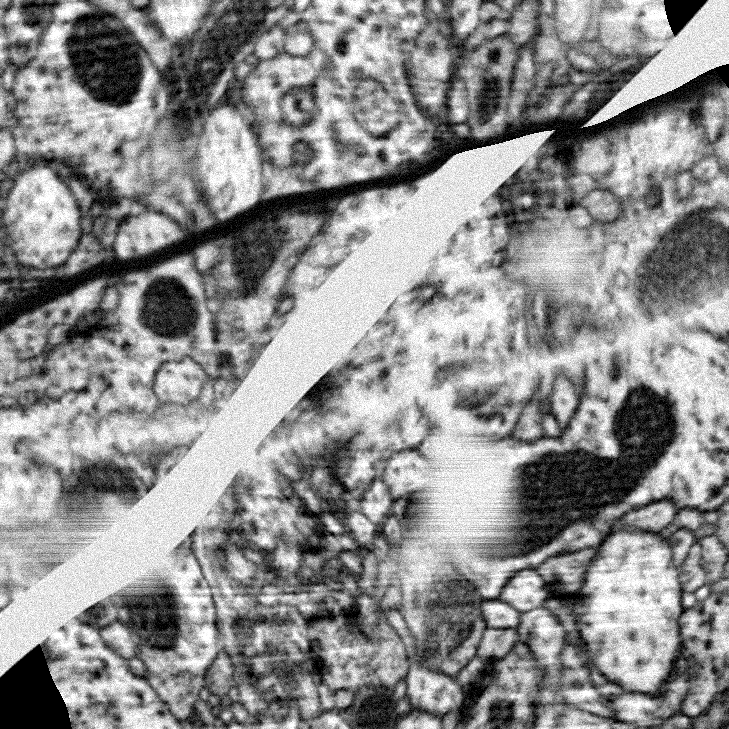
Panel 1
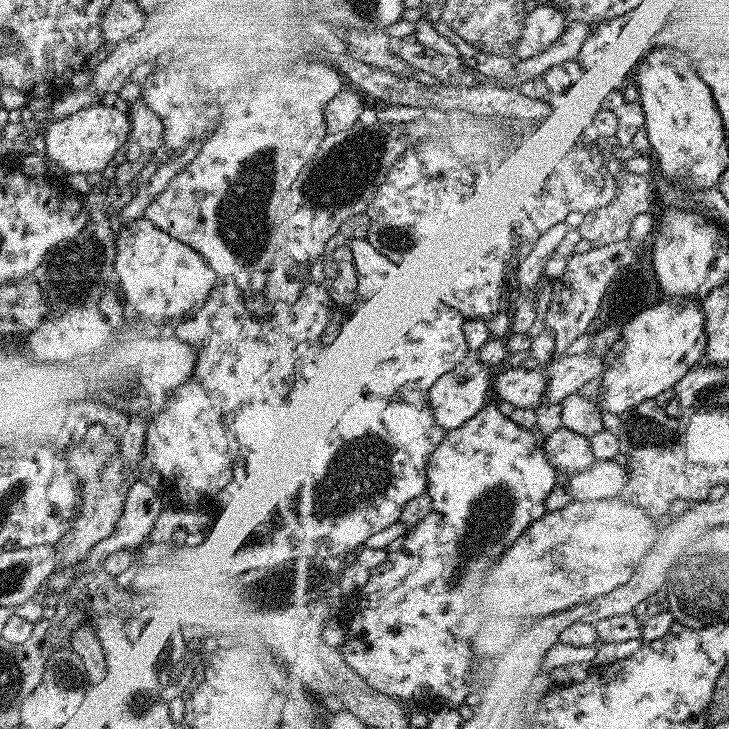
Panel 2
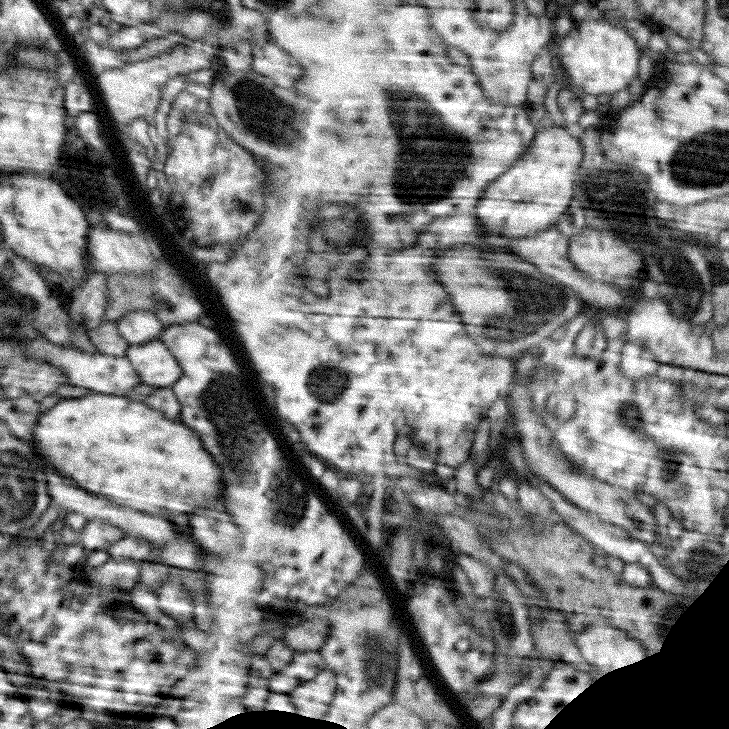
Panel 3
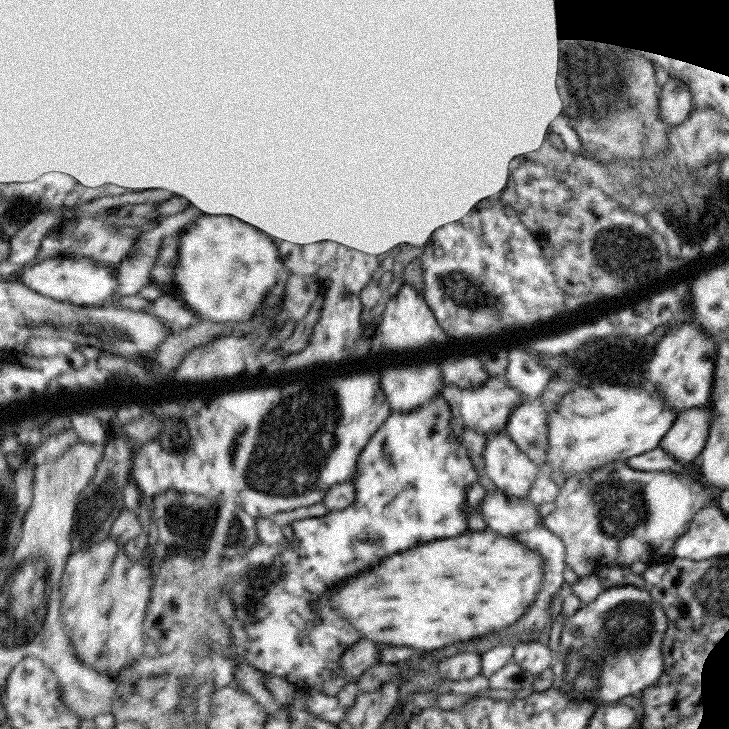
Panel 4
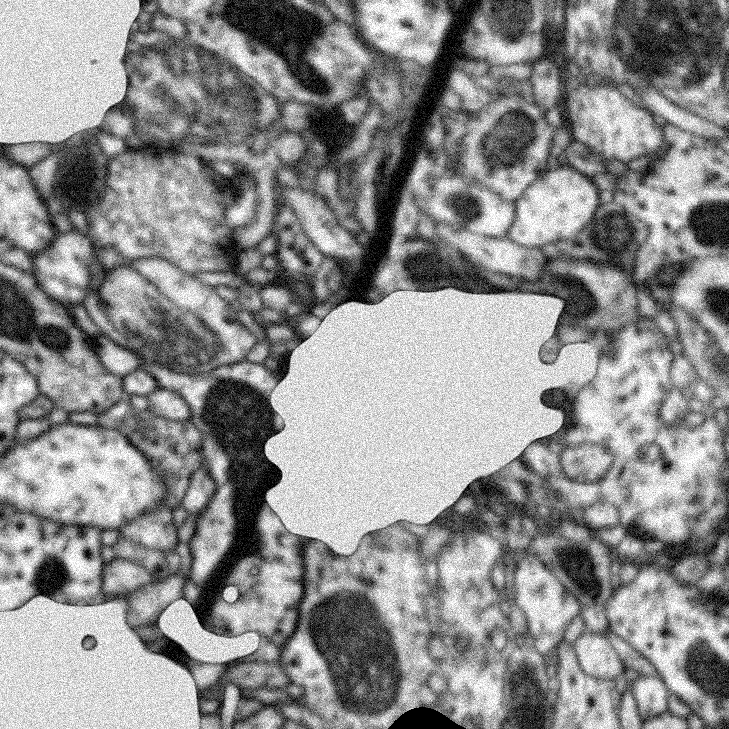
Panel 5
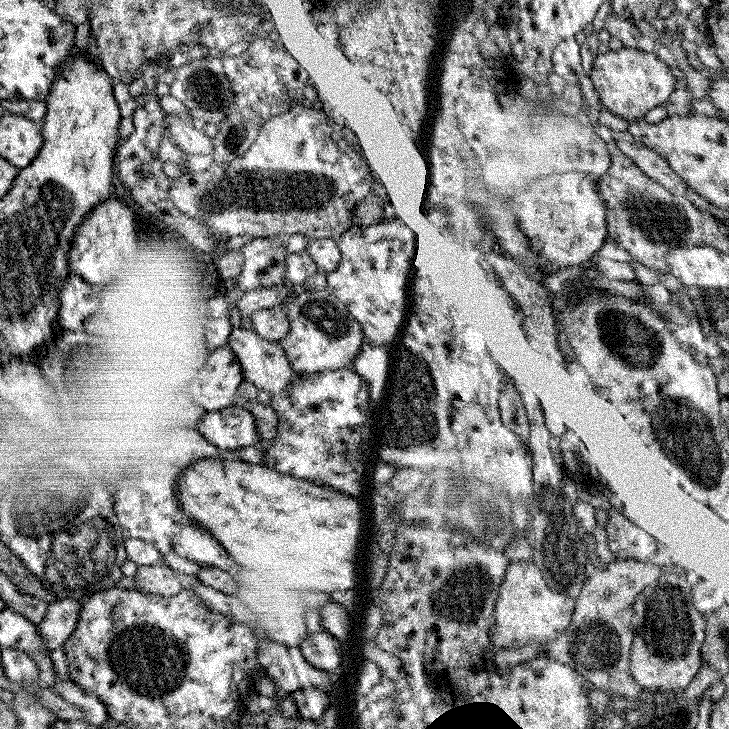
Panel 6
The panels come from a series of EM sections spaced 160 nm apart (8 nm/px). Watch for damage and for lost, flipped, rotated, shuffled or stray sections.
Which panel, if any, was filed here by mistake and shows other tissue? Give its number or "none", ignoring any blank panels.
none

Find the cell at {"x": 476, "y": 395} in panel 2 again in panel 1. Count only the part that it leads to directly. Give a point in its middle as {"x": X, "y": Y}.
{"x": 408, "y": 472}

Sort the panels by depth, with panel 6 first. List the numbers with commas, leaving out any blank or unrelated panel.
6, 4, 2, 3, 1, 5

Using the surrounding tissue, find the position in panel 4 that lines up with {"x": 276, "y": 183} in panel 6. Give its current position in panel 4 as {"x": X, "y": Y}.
{"x": 520, "y": 305}

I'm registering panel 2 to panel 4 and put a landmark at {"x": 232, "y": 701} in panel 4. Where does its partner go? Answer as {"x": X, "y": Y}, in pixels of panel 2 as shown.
{"x": 360, "y": 728}

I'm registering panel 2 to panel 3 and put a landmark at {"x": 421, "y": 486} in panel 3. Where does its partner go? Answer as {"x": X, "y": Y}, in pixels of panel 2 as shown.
{"x": 248, "y": 572}

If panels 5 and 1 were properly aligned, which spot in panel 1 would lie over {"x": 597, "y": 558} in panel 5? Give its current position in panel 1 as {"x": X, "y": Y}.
{"x": 477, "y": 56}

